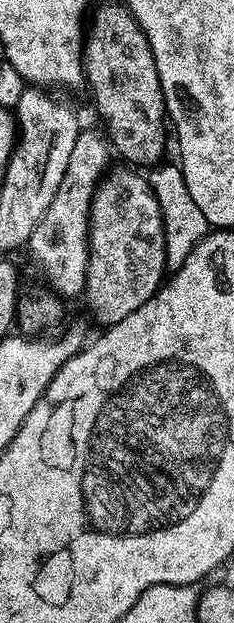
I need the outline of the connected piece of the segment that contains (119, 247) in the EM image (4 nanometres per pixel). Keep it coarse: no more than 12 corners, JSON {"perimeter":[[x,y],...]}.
{"perimeter":[[109,170],[88,218],[83,298],[113,327],[162,286],[162,209]]}

